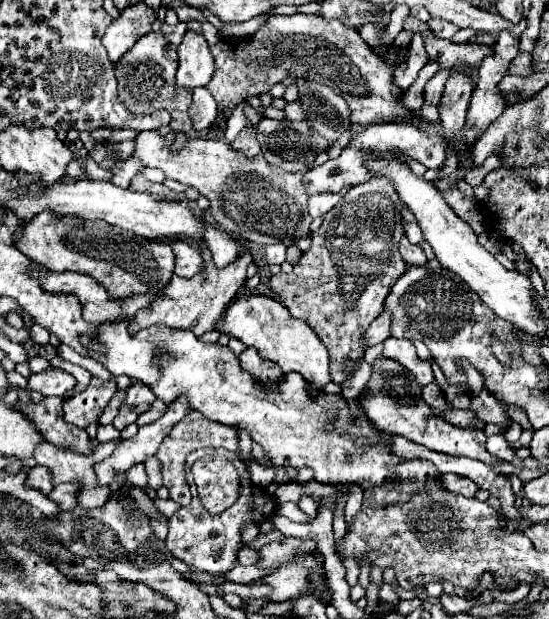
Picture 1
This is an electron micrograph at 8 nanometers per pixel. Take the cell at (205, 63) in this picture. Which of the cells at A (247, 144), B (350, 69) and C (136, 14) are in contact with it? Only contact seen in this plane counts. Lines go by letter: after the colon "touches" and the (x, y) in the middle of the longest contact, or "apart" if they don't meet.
A: apart
B: touches (213, 68)
C: apart

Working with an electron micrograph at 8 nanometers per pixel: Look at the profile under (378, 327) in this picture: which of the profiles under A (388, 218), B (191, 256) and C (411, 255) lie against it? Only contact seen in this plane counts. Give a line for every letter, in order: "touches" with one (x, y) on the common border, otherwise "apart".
A: touches (367, 328)
B: apart
C: apart

